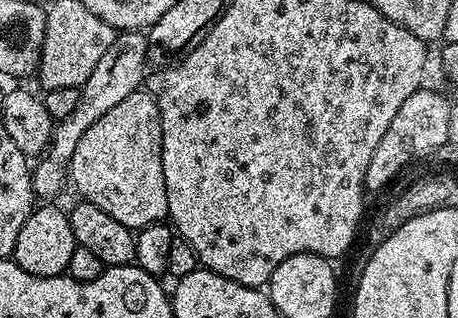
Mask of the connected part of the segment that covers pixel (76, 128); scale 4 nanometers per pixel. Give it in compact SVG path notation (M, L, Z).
M120 31L113 46L105 50L104 56L97 61L93 74L89 74L89 78L79 89L79 101L73 114L56 123L46 153L34 161L31 185L36 197L55 198L51 196L57 195L62 190L63 183L65 185L68 183L69 165L73 158L73 150L77 150L77 142L81 142L81 134L85 134L85 130L89 130L89 126L93 126L93 122L97 122L101 114L109 114L109 110L113 110L117 102L125 102L129 94L140 91L144 87L148 68L146 35L142 31Z

